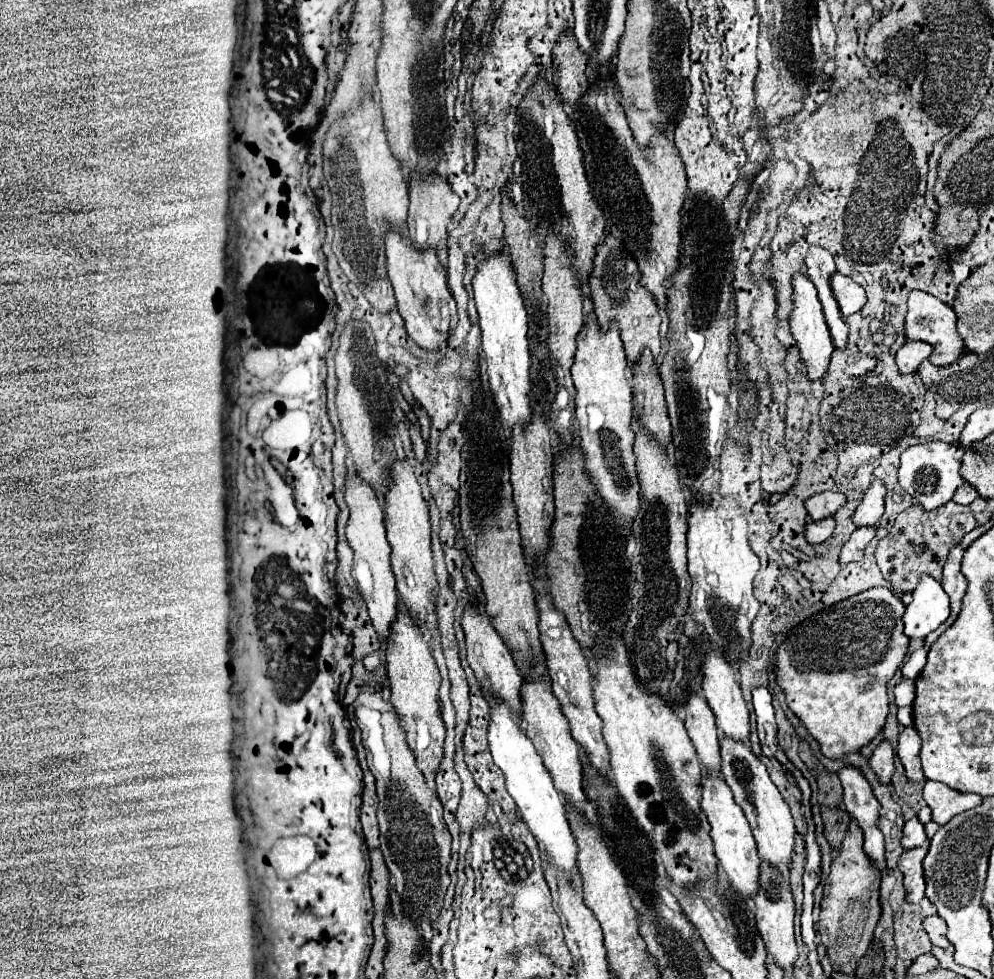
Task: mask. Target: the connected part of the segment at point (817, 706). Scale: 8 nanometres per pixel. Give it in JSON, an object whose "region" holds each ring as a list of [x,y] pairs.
{"region":[[[873,587],[809,617],[779,645],[775,655],[777,683],[787,695],[789,709],[819,741],[825,757],[839,759],[849,751],[859,751],[885,725],[889,713],[887,683],[909,651],[909,639],[903,635],[903,613],[905,605],[897,595],[893,595],[891,589]]]}

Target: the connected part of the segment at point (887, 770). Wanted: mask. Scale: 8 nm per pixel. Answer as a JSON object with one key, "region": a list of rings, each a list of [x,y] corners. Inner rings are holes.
{"region":[[[881,741],[881,743],[875,747],[869,763],[871,763],[873,771],[879,775],[881,781],[891,779],[891,775],[893,775],[893,771],[895,771],[895,769],[893,769],[893,747],[891,747],[891,743],[889,743],[889,741]]]}

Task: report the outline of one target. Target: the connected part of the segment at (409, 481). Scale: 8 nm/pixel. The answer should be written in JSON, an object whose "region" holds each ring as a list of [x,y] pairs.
{"region":[[[395,461],[393,465],[393,485],[385,495],[385,509],[387,509],[387,539],[393,547],[391,553],[391,567],[397,579],[399,599],[413,619],[415,627],[421,629],[429,625],[429,615],[435,613],[435,599],[439,583],[435,579],[435,561],[431,555],[431,523],[429,523],[429,509],[421,495],[419,483],[413,475],[413,467],[407,461]]]}

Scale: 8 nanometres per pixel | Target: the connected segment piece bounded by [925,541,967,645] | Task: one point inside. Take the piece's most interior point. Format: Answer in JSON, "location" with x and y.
{"location":[953,582]}

